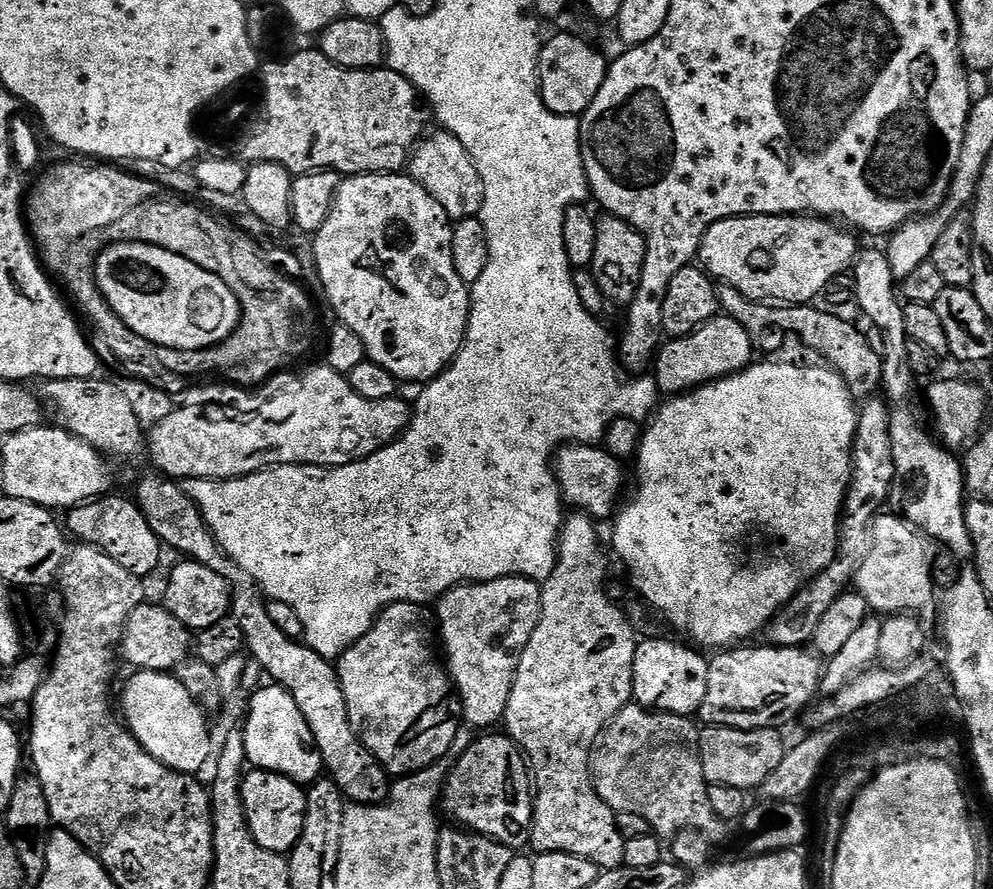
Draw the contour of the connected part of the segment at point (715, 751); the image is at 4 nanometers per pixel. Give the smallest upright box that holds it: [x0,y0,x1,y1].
[698,727,786,793]

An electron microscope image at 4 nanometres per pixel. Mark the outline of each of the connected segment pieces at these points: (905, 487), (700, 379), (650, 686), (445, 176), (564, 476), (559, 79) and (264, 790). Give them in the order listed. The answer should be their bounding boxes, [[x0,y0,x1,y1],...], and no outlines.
[[850,248,974,557],[654,314,754,394],[632,639,708,718],[406,130,483,222],[554,444,624,522],[534,32,609,115],[239,770,307,853]]

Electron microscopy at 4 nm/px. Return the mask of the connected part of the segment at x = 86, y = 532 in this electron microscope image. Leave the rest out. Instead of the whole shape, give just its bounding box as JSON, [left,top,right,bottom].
[67,494,162,573]

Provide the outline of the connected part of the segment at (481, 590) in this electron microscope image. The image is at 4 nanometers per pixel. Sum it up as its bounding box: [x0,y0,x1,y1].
[435,576,541,730]

